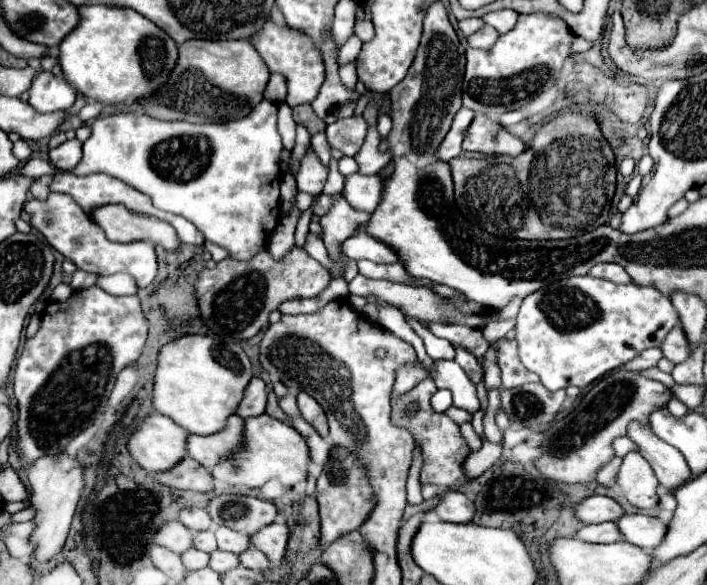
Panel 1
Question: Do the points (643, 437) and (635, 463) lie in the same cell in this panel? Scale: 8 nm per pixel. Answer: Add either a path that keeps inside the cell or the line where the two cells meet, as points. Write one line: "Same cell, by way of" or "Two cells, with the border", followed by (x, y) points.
Two cells, with the border (639, 452), (653, 469), (661, 489)

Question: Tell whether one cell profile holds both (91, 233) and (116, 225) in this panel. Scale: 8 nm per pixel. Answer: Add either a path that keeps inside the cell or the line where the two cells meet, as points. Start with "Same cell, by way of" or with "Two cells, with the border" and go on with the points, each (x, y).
Two cells, with the border (90, 215), (94, 223), (97, 223), (102, 228), (102, 231), (104, 231), (110, 241), (123, 244), (146, 242), (155, 248)

